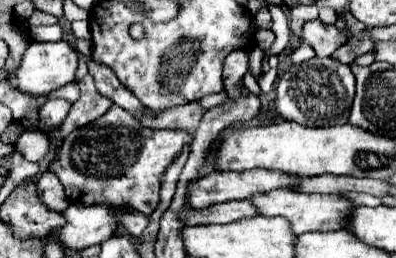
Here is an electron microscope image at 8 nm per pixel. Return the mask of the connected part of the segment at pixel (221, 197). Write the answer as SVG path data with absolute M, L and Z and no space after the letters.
M212 171L190 187L190 205L192 209L204 209L212 203L232 201L232 199L248 199L252 193L266 193L272 189L288 187L296 177L278 173L278 171L228 171L218 173Z

